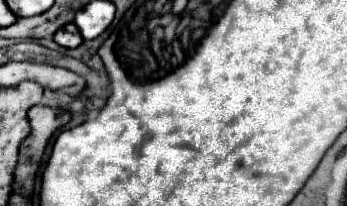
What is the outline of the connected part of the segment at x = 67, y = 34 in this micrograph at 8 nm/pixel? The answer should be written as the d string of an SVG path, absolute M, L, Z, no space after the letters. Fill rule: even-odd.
M65 24L63 28L57 30L55 42L59 46L63 46L63 48L77 48L83 42L83 38L81 38L81 34L79 34L79 30L77 30L75 24Z

